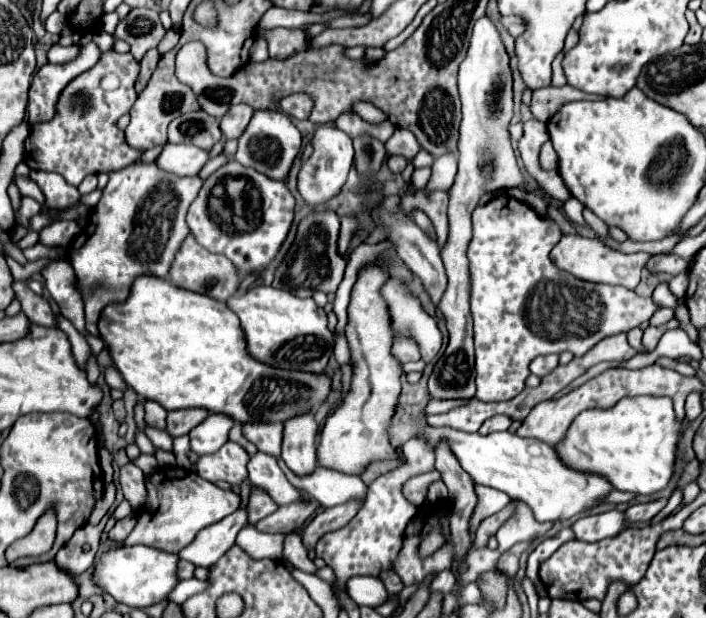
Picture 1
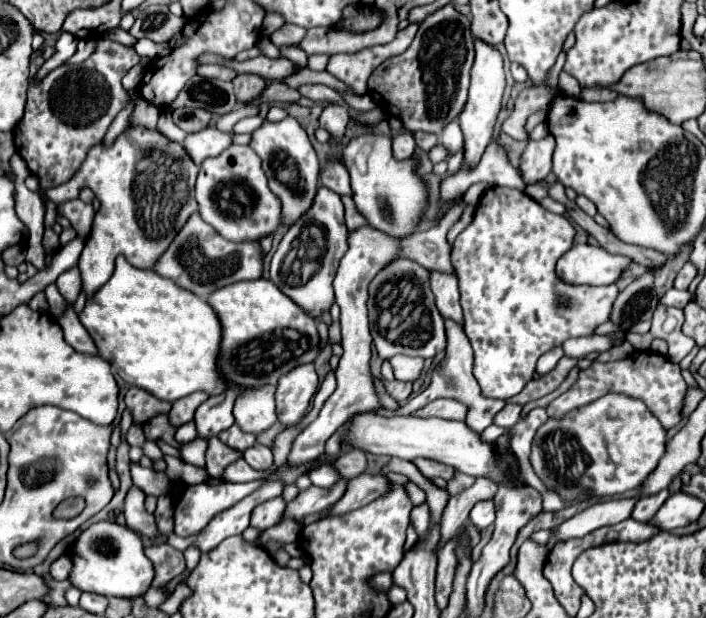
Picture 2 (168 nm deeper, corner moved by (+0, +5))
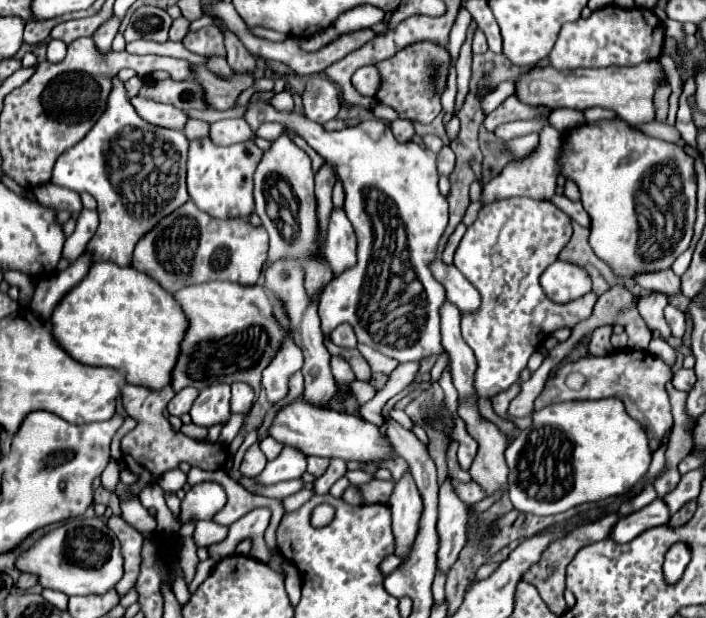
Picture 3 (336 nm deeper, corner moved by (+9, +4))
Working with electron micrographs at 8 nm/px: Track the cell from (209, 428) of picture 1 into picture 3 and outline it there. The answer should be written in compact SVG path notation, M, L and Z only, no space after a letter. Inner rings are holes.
M218 383L200 391L198 399L190 409L192 423L212 427L230 419L230 385Z

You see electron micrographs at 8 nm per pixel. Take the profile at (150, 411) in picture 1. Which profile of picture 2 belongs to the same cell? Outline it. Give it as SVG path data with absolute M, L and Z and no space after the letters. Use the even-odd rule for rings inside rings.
M157 416L157 418L153 418L153 420L149 420L149 424L145 424L143 426L143 432L145 432L145 438L147 440L157 440L157 438L163 438L167 444L175 444L173 442L173 432L175 432L175 428L169 424L169 420L167 420L167 416Z

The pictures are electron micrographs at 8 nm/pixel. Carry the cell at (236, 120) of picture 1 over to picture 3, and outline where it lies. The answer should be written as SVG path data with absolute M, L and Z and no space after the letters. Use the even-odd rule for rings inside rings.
M224 31L224 43L226 43L226 61L232 67L234 73L254 73L256 69L256 57L242 45L242 41L230 33Z

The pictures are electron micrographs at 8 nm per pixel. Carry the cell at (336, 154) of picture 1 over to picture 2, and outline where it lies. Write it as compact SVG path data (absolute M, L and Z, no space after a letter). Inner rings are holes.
M327 104L319 116L319 124L321 128L329 130L331 136L339 138L343 136L345 128L347 128L347 122L349 122L349 112L345 106L341 104Z

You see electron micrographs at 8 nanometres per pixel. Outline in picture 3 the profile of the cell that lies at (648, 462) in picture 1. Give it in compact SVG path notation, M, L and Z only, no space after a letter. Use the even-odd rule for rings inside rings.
M616 397L600 401L572 401L548 405L532 415L532 425L522 429L518 439L506 449L510 467L510 501L516 509L532 515L556 515L584 503L598 503L610 497L620 497L646 475L652 449L640 421L632 419L624 403Z

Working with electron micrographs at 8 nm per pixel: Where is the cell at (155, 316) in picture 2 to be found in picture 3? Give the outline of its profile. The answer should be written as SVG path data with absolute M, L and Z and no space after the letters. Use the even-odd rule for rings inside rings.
M108 261L92 263L88 275L58 303L52 315L52 335L76 361L118 369L122 371L126 383L142 385L150 391L170 385L172 367L180 357L180 339L184 339L184 331L188 331L188 317L172 293L164 291L160 283L134 267L118 267Z

